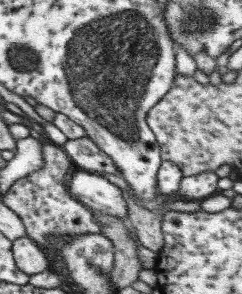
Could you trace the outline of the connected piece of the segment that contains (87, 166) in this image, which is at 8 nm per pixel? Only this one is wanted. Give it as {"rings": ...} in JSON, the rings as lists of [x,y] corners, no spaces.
{"rings":[[[88,137],[67,140],[60,147],[70,158],[73,167],[81,168],[90,173],[119,174],[113,161],[104,152],[101,152]]]}

